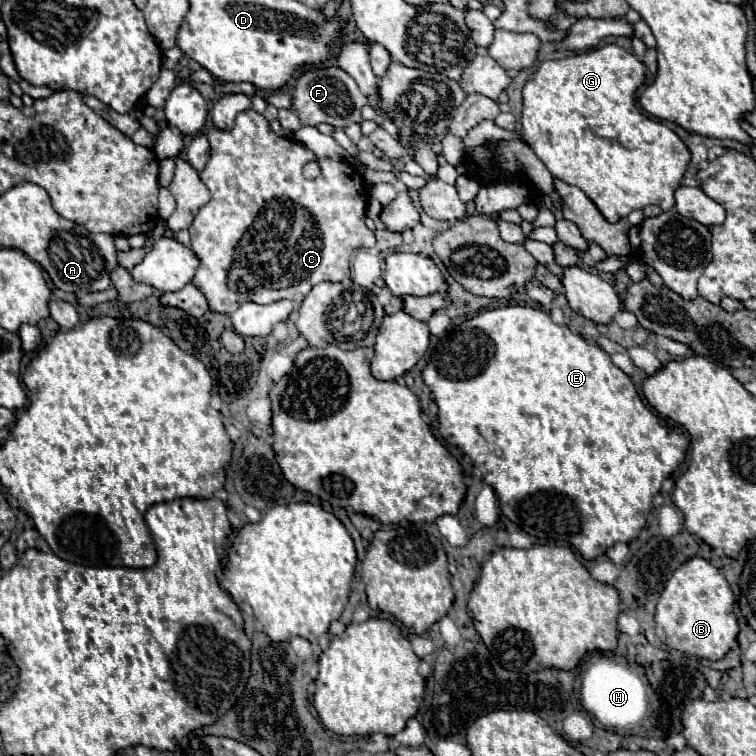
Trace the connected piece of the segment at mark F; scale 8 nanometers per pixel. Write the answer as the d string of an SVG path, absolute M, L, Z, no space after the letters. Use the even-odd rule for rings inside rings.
M319 67L303 73L297 79L293 109L297 111L303 125L319 125L329 123L333 127L347 127L351 123L361 123L361 109L367 105L367 97L359 93L355 79L345 73L341 67Z

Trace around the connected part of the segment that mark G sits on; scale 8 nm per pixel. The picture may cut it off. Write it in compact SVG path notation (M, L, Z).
M605 45L605 47L593 49L593 51L587 51L581 55L571 55L571 57L559 59L559 61L543 61L539 65L539 69L535 71L533 79L527 81L527 85L523 87L523 131L521 131L521 135L523 135L525 143L537 153L537 157L545 163L545 167L551 171L551 175L555 179L561 179L569 185L577 185L579 189L583 189L609 223L615 223L621 217L627 217L631 211L643 209L645 205L657 205L663 211L669 211L675 205L675 189L681 185L681 179L691 161L691 153L689 153L687 145L667 125L643 115L643 111L637 107L635 93L643 83L645 83L645 65L641 63L641 59L635 57L633 53L625 51L619 45Z

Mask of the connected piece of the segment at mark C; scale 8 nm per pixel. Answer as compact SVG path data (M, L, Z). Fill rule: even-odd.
M253 109L239 113L231 131L207 131L207 139L211 145L211 159L199 175L211 191L211 201L199 209L189 233L191 247L201 259L193 283L209 299L211 311L233 313L245 301L261 305L279 299L303 301L311 287L321 281L345 281L353 251L375 245L375 235L365 225L365 181L353 165L319 159L321 175L305 179L303 165L313 161L313 153L293 139L275 135L267 119ZM259 217L261 227L255 223Z

